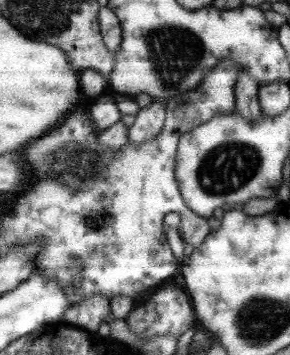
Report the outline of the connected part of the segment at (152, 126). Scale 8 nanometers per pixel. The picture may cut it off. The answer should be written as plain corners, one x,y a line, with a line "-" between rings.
154,97
150,106
138,110
138,115
129,126
130,141
135,143
149,141
160,132
166,116
165,106
162,106
160,101

